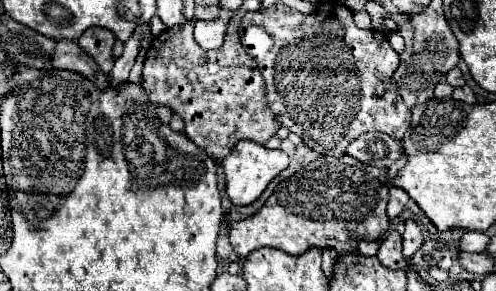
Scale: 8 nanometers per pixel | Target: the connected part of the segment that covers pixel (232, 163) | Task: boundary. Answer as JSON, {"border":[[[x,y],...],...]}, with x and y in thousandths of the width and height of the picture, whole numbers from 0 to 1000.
{"border":[[[480,485],[464,533],[448,553],[452,574],[452,615],[456,615],[456,663],[472,704],[500,704],[516,691],[528,656],[540,643],[540,629],[585,560],[585,540],[569,512],[536,512],[532,498],[520,498],[512,485]]]}

